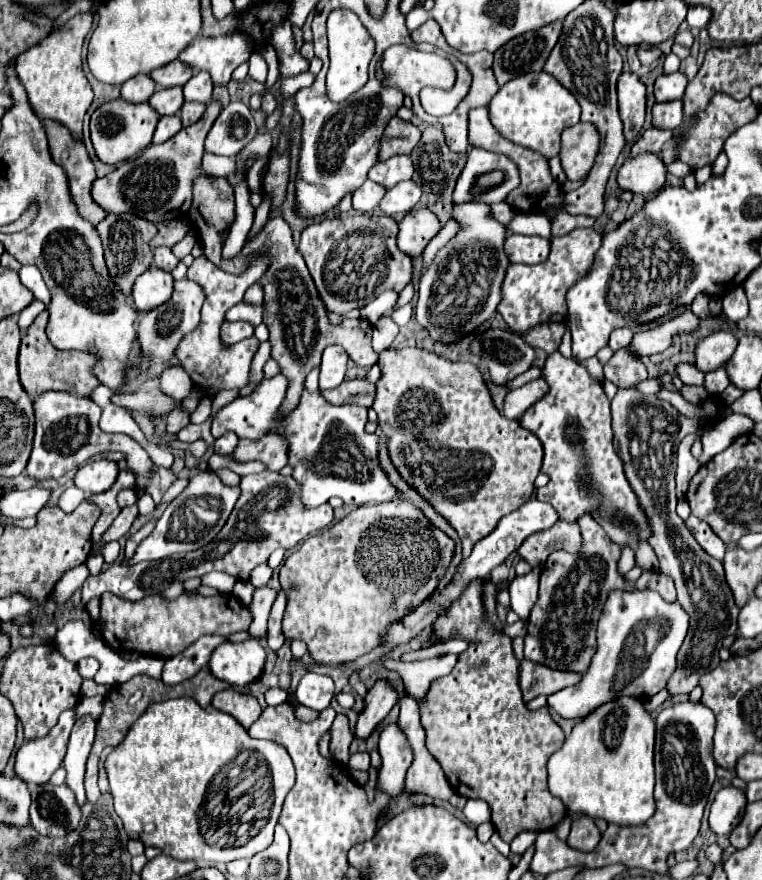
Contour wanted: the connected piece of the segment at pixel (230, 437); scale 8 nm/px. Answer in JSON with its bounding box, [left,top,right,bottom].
[214,433,238,455]

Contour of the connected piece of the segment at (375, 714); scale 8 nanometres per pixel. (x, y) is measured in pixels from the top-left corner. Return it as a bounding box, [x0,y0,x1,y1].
[356,679,398,737]

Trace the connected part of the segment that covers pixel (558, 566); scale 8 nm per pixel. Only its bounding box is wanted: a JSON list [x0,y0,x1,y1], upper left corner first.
[524,513,636,673]

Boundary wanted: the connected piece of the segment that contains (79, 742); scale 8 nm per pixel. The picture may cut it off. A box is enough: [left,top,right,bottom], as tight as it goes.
[64,717,96,807]

